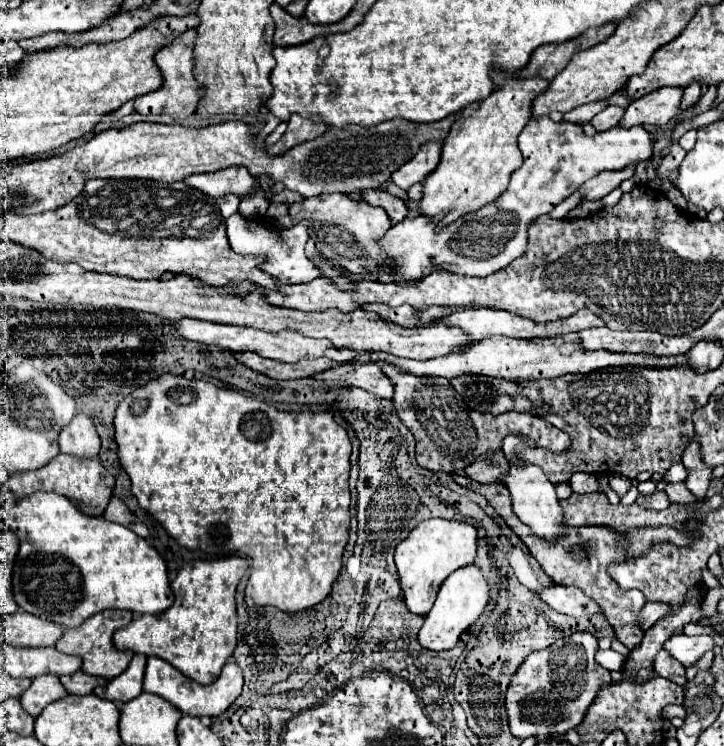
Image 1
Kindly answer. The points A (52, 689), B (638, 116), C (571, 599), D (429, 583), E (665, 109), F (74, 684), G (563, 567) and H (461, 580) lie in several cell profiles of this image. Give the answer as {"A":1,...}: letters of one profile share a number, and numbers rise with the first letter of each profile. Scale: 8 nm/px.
{"A":1,"B":2,"C":3,"D":4,"E":2,"F":5,"G":6,"H":7}

